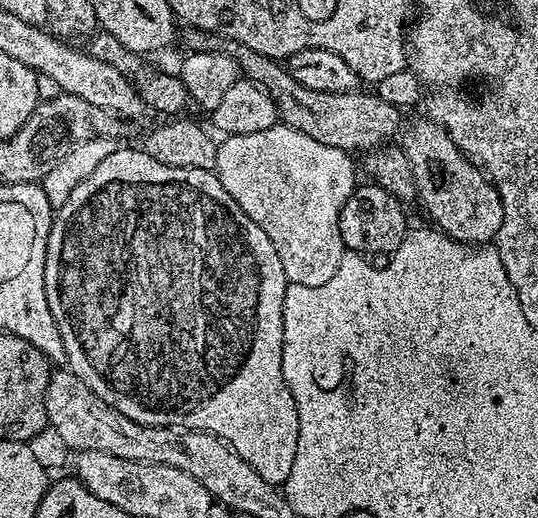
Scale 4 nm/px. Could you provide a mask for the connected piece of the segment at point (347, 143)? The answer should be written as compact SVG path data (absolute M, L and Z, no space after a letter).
M193 29L186 30L183 34L181 31L180 34L181 41L182 38L186 41L187 51L217 50L220 47L223 54L232 56L238 61L239 71L249 81L267 90L270 99L278 105L279 119L285 125L296 128L296 132L304 132L304 136L312 136L312 140L320 140L320 144L347 152L355 152L354 150L373 152L385 147L393 139L390 137L402 126L403 111L385 102L377 93L336 94L304 88L299 82L292 80L289 69L285 65L264 56L253 46L244 46L241 42L233 40L224 41L223 35L213 30Z

